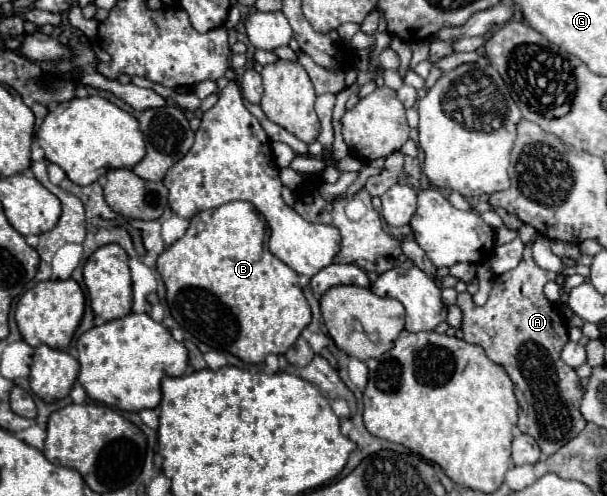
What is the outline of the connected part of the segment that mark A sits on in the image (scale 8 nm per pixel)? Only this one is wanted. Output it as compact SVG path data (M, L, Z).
M526 246L520 264L514 270L496 276L484 306L476 306L468 292L458 294L456 302L464 314L464 340L482 346L486 356L508 372L520 406L518 428L532 436L546 456L554 454L586 426L586 420L578 410L582 400L580 380L574 368L560 360L560 350L568 342L566 320L542 292L544 284L554 278L556 272L542 270L534 262L532 250Z

